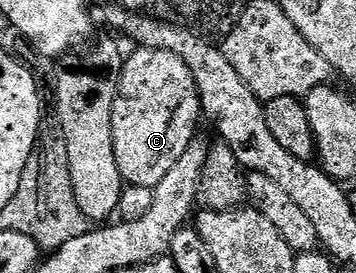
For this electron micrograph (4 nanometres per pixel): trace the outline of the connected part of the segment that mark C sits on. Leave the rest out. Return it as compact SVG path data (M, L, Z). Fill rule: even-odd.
M138 47L131 55L125 56L122 70L118 76L118 96L114 99L112 113L112 145L116 153L116 165L122 174L123 184L153 189L164 181L172 170L172 165L184 157L184 149L195 142L198 131L198 118L203 118L202 96L198 93L198 83L194 75L176 57L164 49Z

